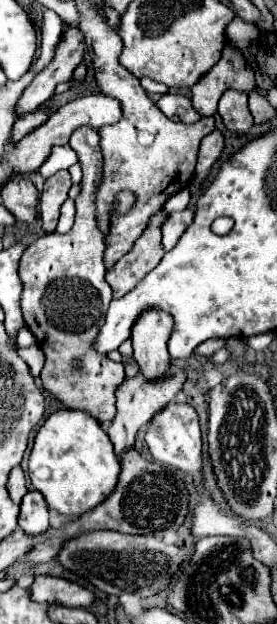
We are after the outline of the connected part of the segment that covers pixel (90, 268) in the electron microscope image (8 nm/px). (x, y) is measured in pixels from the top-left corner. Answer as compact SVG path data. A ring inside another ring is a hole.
M91 126L77 128L71 134L69 146L77 152L83 166L83 192L75 200L75 224L67 234L45 234L25 250L19 264L19 276L23 280L21 312L25 326L33 332L47 358L41 372L43 388L67 408L85 410L107 428L115 416L115 390L125 380L125 372L123 364L111 362L91 346L111 302L111 288L105 282L103 264L105 240L95 222L95 190L101 184L103 154L99 148L99 134ZM77 362L81 364L79 368L75 368Z

